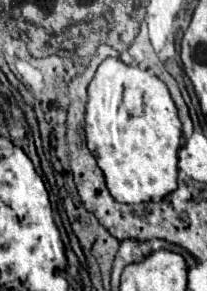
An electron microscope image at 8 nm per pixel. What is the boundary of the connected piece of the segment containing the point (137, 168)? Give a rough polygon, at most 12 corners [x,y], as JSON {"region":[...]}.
{"region":[[105,58],[87,148],[117,202],[177,188],[181,120],[165,82]]}

